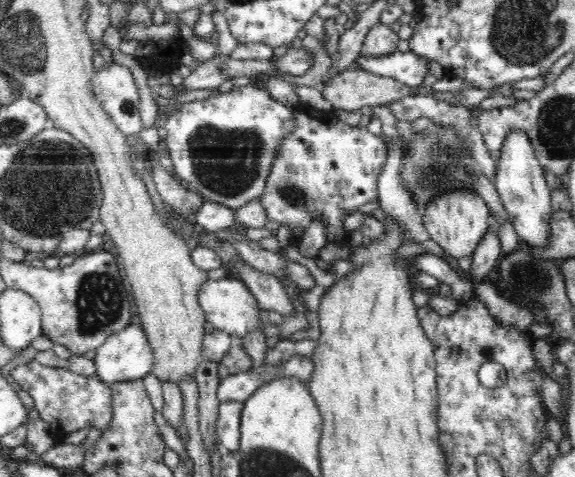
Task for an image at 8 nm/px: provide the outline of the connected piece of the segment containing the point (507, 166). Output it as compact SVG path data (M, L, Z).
M512 130L504 140L496 162L495 186L520 243L527 244L531 249L546 246L550 240L551 189L545 180L545 171L536 159L535 148L528 139L528 134L522 130Z

